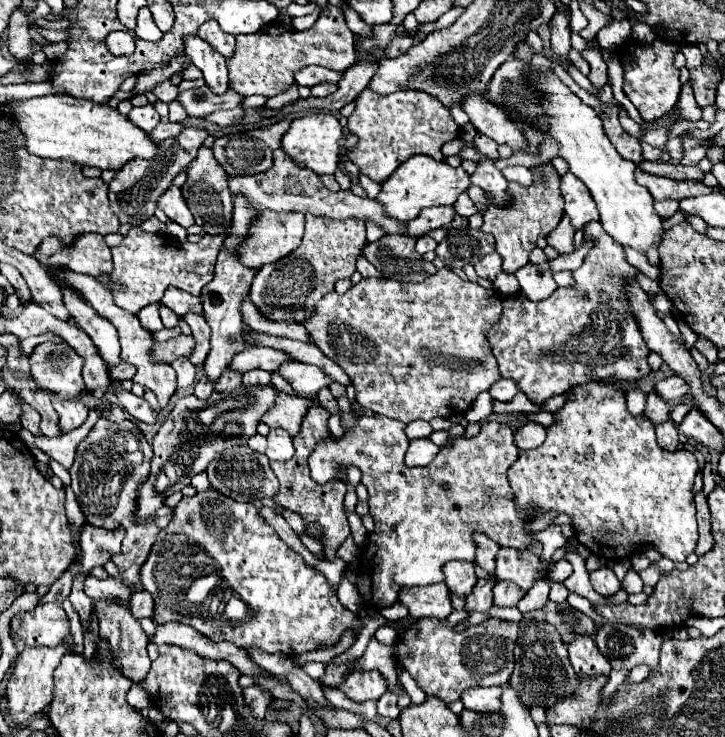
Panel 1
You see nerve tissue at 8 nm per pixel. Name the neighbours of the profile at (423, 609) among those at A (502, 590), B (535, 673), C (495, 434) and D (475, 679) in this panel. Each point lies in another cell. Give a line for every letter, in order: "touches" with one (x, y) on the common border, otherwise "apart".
A: apart
B: apart
C: touches (417, 585)
D: touches (432, 616)

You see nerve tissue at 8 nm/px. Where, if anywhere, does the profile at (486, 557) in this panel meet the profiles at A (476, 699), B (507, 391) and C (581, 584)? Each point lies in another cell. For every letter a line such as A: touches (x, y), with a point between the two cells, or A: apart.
A: apart
B: apart
C: apart

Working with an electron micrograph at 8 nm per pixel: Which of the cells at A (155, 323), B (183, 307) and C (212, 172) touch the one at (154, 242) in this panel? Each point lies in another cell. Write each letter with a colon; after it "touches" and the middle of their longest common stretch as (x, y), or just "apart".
A: touches (148, 304)
B: touches (180, 289)
C: touches (216, 234)

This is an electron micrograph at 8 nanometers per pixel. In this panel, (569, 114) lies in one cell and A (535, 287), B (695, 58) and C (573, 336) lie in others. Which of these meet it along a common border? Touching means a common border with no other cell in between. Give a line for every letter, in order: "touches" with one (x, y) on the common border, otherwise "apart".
A: apart
B: apart
C: touches (609, 235)

